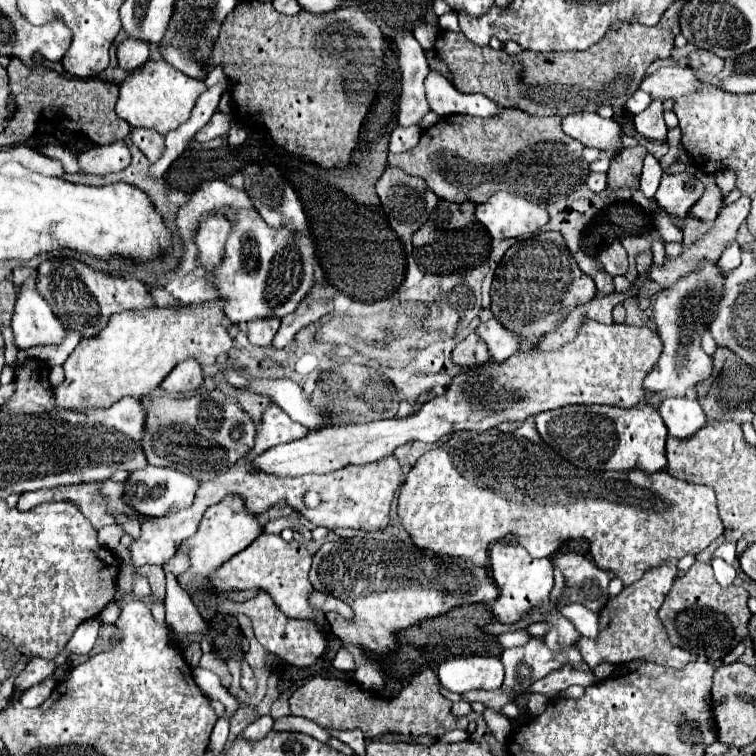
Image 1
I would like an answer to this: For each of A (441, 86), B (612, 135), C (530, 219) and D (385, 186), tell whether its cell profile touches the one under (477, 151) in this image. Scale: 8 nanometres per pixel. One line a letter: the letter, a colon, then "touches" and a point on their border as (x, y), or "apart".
A: touches (474, 116)
B: touches (569, 135)
C: touches (507, 191)
D: touches (416, 176)

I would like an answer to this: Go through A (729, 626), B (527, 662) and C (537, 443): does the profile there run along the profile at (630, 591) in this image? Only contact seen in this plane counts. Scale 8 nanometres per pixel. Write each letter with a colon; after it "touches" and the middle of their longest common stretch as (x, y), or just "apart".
A: touches (665, 626)
B: touches (581, 656)
C: touches (651, 567)

